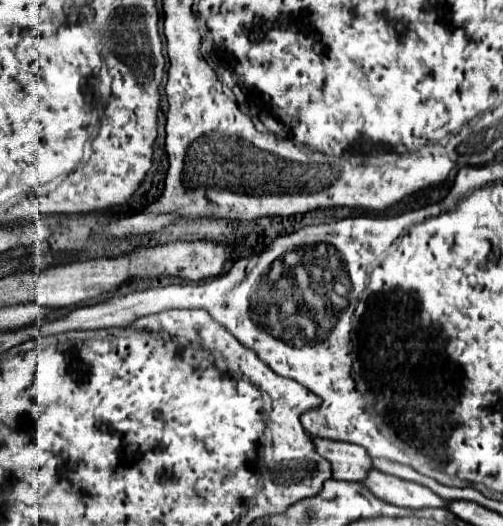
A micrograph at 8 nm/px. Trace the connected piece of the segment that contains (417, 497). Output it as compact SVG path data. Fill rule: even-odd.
M377 470L369 472L369 480L363 482L367 488L371 488L371 492L395 506L401 508L447 508L449 500L433 494L429 488L417 484L417 482L407 482L401 480L397 476L389 476L389 474L381 474Z

